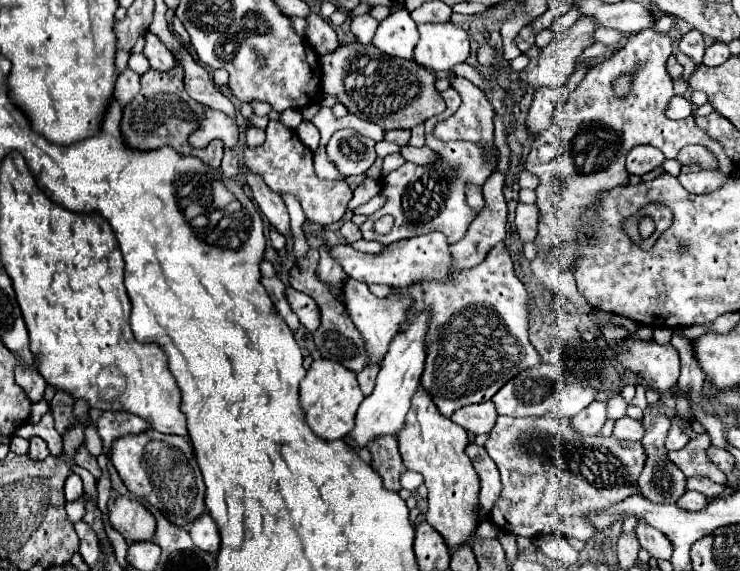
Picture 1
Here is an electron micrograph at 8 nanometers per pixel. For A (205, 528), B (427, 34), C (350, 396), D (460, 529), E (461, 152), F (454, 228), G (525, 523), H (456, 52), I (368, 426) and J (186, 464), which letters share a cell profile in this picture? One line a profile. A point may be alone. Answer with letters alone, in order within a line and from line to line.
A
B H
C
D
E F
G
I
J

